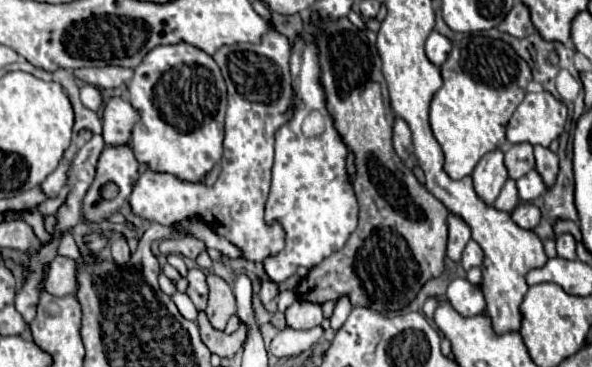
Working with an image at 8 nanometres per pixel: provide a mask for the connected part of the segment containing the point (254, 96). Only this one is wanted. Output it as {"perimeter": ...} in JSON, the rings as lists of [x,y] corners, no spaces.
{"perimeter":[[[276,30],[262,36],[264,40],[258,44],[222,46],[212,56],[228,86],[226,138],[218,182],[208,188],[206,184],[186,184],[176,176],[146,170],[130,194],[130,206],[138,218],[170,226],[198,214],[216,234],[242,248],[250,262],[262,262],[266,256],[280,252],[284,244],[280,224],[268,226],[264,222],[264,204],[270,190],[274,134],[290,120],[290,42]]]}

